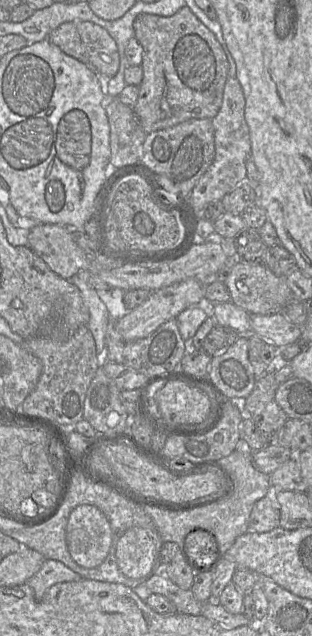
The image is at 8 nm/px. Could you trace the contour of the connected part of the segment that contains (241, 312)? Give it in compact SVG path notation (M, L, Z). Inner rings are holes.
M203 297L197 307L204 309L207 317L212 317L217 325L229 327L239 335L253 334L251 332L251 314L231 301L211 303Z

